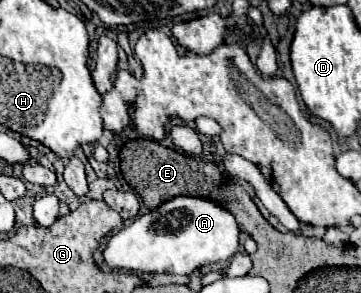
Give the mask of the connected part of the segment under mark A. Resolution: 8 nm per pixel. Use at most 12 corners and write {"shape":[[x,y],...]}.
{"shape":[[174,196],[108,240],[110,268],[190,274],[240,246],[230,210]]}

